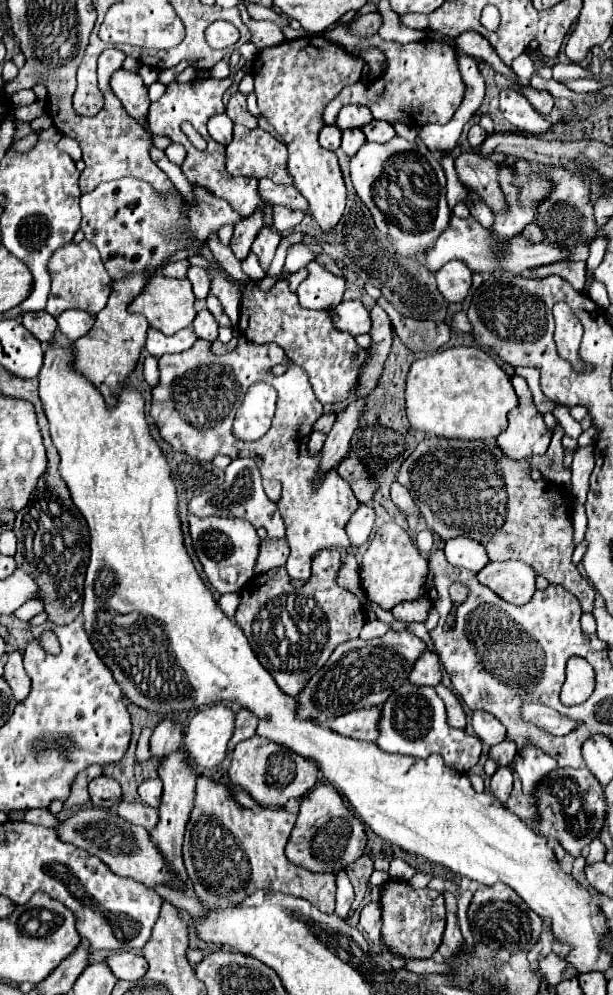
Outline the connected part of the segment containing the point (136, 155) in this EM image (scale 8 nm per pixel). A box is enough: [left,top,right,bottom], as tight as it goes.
[57,48,177,196]

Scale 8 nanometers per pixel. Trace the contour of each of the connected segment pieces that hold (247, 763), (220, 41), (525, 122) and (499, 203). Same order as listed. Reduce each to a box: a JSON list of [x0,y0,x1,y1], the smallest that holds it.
[[229,734,319,806],[205,20,239,48],[499,90,551,134],[455,152,505,212]]

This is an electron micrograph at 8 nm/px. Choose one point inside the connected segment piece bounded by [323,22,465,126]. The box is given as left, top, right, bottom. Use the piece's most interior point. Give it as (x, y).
(422, 79)

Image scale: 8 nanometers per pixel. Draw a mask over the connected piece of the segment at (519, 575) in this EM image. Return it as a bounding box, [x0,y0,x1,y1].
[477,562,537,606]

